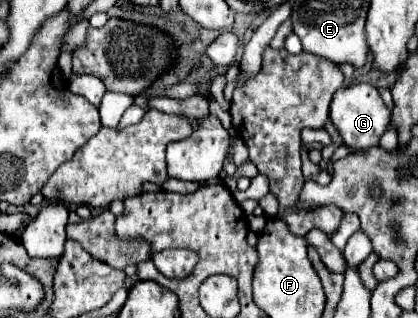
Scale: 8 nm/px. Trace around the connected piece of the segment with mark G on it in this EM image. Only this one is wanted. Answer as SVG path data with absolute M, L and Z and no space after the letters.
M366 83L350 85L334 93L334 99L330 103L330 121L336 125L342 137L342 143L348 149L352 149L352 153L358 153L358 151L366 151L380 145L380 137L390 125L390 111L384 105L376 87L366 85Z

